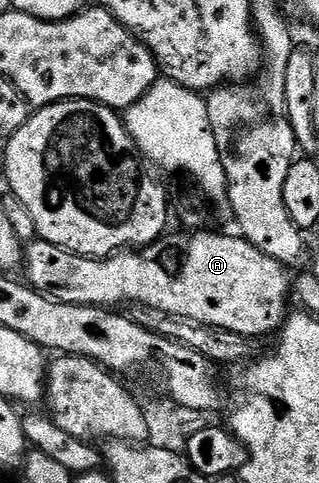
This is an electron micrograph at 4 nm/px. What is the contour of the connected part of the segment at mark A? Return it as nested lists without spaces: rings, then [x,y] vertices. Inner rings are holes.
[[[198,231],[193,241],[185,248],[185,253],[181,256],[181,265],[178,266],[177,272],[169,272],[169,268],[165,264],[161,264],[161,256],[157,252],[149,252],[153,250],[121,250],[111,256],[104,258],[94,258],[92,256],[76,256],[73,252],[66,252],[64,248],[55,246],[51,242],[42,240],[40,238],[34,239],[33,245],[26,247],[23,252],[23,269],[25,268],[24,279],[27,281],[29,287],[35,289],[49,297],[50,300],[57,301],[58,304],[88,304],[91,308],[109,308],[110,306],[121,306],[117,304],[137,304],[141,308],[154,308],[156,312],[166,312],[168,316],[178,316],[184,320],[194,320],[200,324],[207,326],[219,326],[223,330],[231,330],[240,336],[247,336],[250,338],[258,338],[257,336],[265,336],[268,332],[276,333],[281,325],[287,319],[287,311],[285,312],[285,299],[291,296],[291,276],[288,276],[286,265],[280,264],[275,258],[271,258],[267,254],[249,243],[248,240],[242,238],[240,235],[234,236],[220,236],[217,232],[201,232]]]

